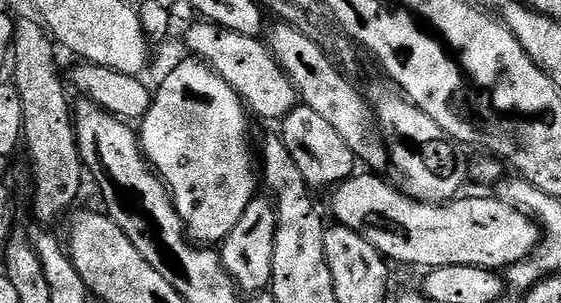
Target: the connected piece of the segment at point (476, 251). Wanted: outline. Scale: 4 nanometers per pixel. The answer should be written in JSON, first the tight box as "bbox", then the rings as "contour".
{"bbox":[330,175,539,270],"contour":[[[359,175],[335,185],[330,193],[331,212],[342,227],[361,234],[388,262],[416,264],[422,270],[447,266],[506,270],[539,247],[538,223],[523,209],[494,195],[464,195],[445,204],[422,204],[403,195],[394,183],[383,181],[382,175]]]}

